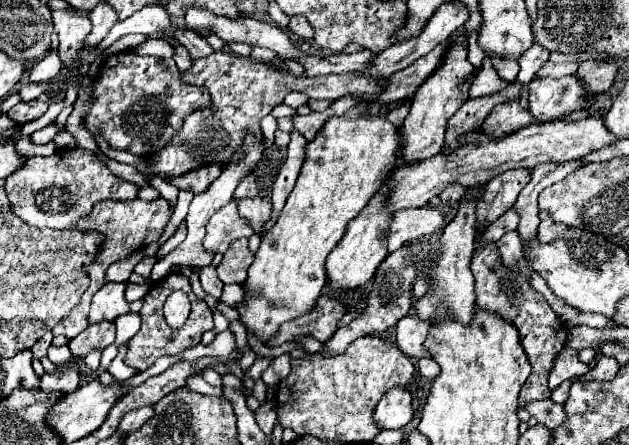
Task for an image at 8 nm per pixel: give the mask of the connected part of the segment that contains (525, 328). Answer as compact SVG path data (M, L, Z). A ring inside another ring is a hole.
M476 242L474 256L472 256L472 274L476 278L476 306L486 310L496 310L506 320L514 322L520 330L520 340L526 350L526 356L532 364L532 374L526 380L526 384L520 390L520 406L532 402L532 400L544 400L550 398L548 388L548 374L554 366L554 358L560 354L560 350L566 344L566 326L558 320L558 316L548 306L546 298L536 292L528 280L524 280L518 272L508 270L500 264L498 250L488 250L480 246L494 246L492 242ZM482 254L482 256L480 256Z

